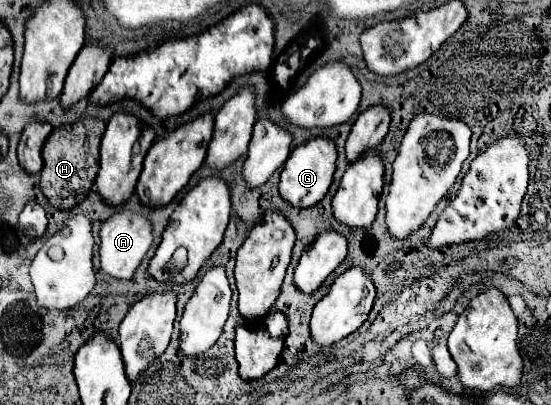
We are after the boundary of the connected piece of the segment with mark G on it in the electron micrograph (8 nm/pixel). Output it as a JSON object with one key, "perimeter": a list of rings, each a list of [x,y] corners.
{"perimeter":[[[318,137],[318,139],[312,139],[308,143],[298,145],[290,153],[290,157],[284,165],[284,171],[280,173],[280,185],[278,185],[280,197],[284,201],[288,201],[290,205],[300,207],[300,209],[316,205],[328,193],[328,187],[332,183],[332,175],[336,171],[336,157],[338,157],[336,145],[330,139]]]}

